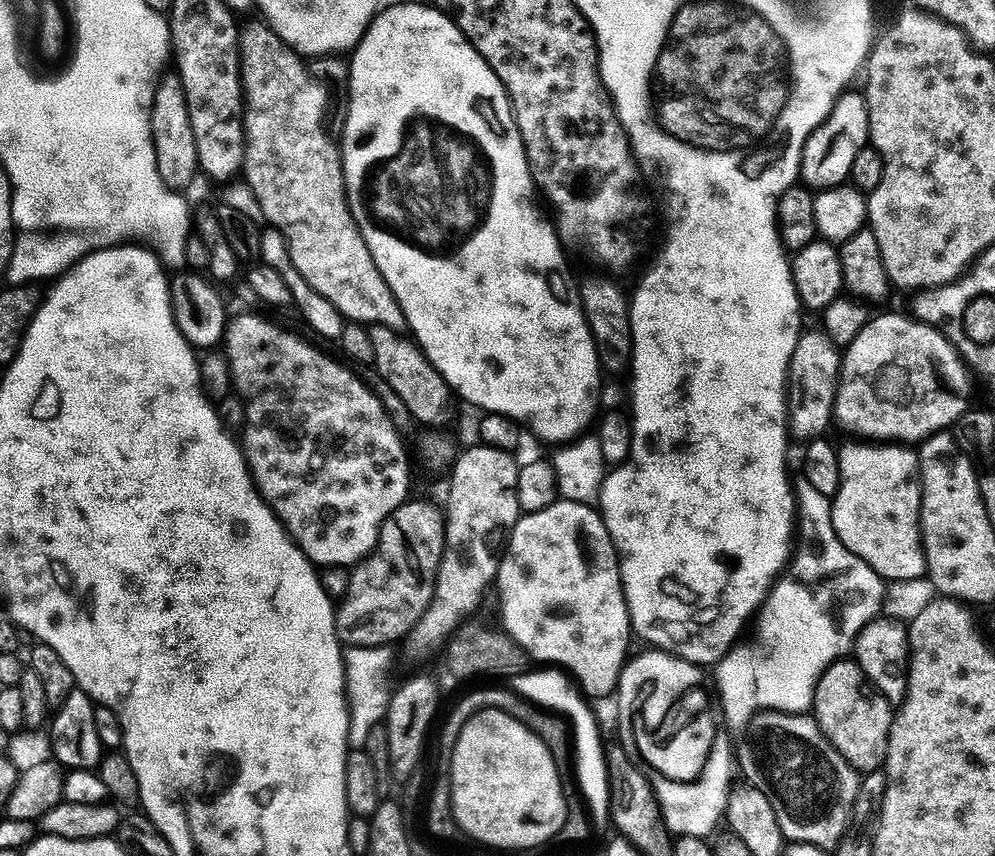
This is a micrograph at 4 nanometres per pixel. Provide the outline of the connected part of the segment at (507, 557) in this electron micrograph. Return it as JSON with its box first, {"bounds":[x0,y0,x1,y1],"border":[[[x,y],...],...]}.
{"bounds":[495,498,634,698],"border":[[[557,498],[542,510],[523,513],[512,529],[516,531],[516,536],[509,532],[506,537],[506,547],[498,560],[504,565],[504,572],[497,568],[495,587],[528,584],[528,612],[536,612],[536,640],[540,640],[540,620],[544,620],[544,624],[552,624],[552,640],[556,640],[556,624],[564,624],[564,640],[612,640],[612,644],[604,644],[604,684],[581,684],[578,687],[588,698],[615,693],[620,669],[630,656],[628,635],[631,637],[634,629],[628,617],[624,588],[616,588],[620,557],[612,542],[612,533],[604,525],[604,517],[591,504]]]}

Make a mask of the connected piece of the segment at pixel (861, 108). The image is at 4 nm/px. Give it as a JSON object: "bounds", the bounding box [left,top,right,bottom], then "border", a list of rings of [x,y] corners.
{"bounds":[799,90,869,189],"border":[[[845,90],[820,125],[806,138],[800,159],[799,179],[809,189],[832,188],[851,177],[854,157],[869,143],[868,107],[859,91]]]}

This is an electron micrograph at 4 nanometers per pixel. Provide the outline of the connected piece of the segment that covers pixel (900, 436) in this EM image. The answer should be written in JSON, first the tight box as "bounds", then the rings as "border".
{"bounds":[832,312,970,442],"border":[[[884,312],[881,316],[873,315],[866,326],[862,326],[862,330],[858,330],[858,338],[854,338],[854,342],[850,342],[848,347],[843,349],[842,359],[840,361],[840,379],[836,381],[836,401],[834,402],[834,406],[832,407],[832,411],[834,413],[835,423],[838,425],[841,424],[842,427],[845,428],[846,431],[849,432],[849,437],[852,438],[863,438],[868,442],[912,442],[908,440],[916,440],[915,442],[923,442],[928,439],[929,436],[933,436],[935,432],[943,432],[945,430],[951,429],[953,425],[955,425],[956,419],[958,419],[961,414],[969,411],[970,403],[968,404],[968,384],[964,381],[964,372],[966,373],[966,365],[963,360],[960,358],[959,352],[956,351],[956,348],[950,341],[946,339],[944,333],[940,331],[939,328],[925,324],[911,315],[908,316],[899,316],[896,312]]]}

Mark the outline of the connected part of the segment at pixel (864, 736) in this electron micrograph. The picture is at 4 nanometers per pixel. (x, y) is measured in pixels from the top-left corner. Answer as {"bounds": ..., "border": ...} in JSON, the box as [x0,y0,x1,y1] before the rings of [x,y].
{"bounds":[811,659,894,773],"border":[[[855,659],[835,660],[816,687],[811,711],[831,744],[850,762],[857,773],[877,771],[888,753],[888,735],[894,715],[893,705],[868,682]]]}

